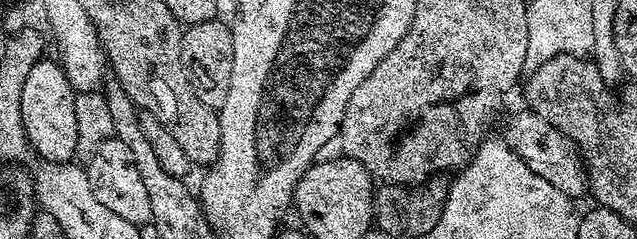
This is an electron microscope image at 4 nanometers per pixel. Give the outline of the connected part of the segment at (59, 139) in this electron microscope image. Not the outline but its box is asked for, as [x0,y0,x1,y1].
[20,57,78,163]

